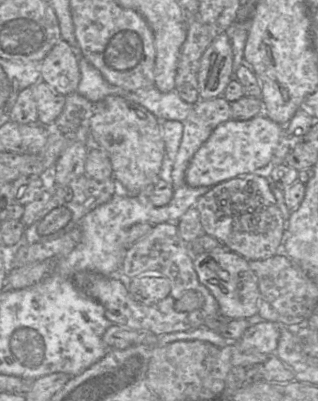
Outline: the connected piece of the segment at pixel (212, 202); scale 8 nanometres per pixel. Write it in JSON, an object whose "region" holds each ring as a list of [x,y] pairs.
{"region":[[[249,173],[221,182],[198,199],[196,208],[204,232],[248,261],[268,259],[282,246],[285,222],[267,178]]]}

